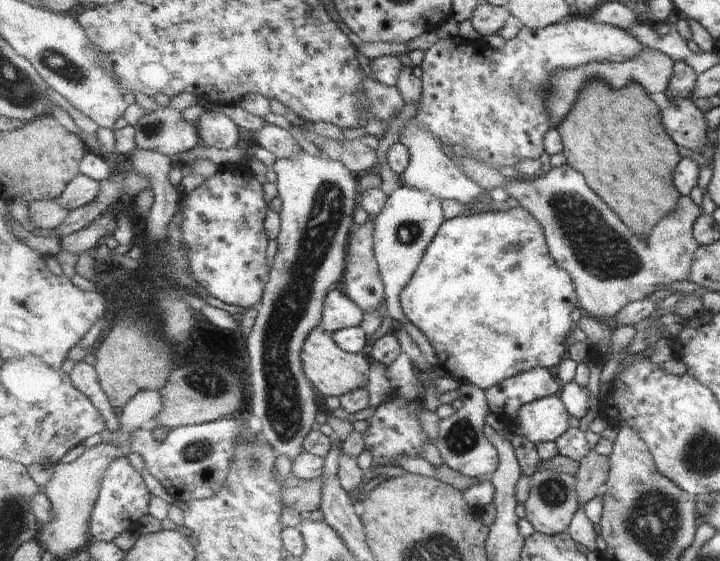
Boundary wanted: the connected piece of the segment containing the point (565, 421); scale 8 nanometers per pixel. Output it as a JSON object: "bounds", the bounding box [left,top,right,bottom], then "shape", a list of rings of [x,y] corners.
{"bounds":[509,395,570,444],"shape":[[[553,395],[521,407],[509,430],[535,444],[556,441],[570,429],[569,418],[560,395]]]}

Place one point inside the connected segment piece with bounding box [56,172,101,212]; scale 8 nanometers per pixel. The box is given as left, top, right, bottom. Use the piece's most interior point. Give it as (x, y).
(82, 190)

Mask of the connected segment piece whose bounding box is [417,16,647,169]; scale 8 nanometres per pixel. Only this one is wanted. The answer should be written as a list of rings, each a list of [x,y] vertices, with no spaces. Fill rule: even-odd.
[[[591,16],[569,18],[542,29],[523,27],[519,34],[505,42],[502,50],[489,47],[486,42],[472,42],[461,36],[455,39],[439,39],[426,51],[420,65],[422,69],[423,98],[417,112],[418,119],[433,131],[447,146],[467,146],[467,157],[485,161],[498,169],[512,166],[523,158],[541,158],[546,152],[545,133],[551,130],[548,114],[543,104],[544,84],[552,72],[572,69],[590,62],[604,60],[625,62],[639,56],[647,48],[629,31],[597,22]]]

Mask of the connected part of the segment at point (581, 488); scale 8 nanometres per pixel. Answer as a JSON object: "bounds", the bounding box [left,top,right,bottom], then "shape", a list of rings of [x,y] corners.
{"bounds":[576,449,610,506],"shape":[[[595,449],[580,462],[576,476],[580,506],[601,494],[610,473],[610,458],[595,452]]]}

